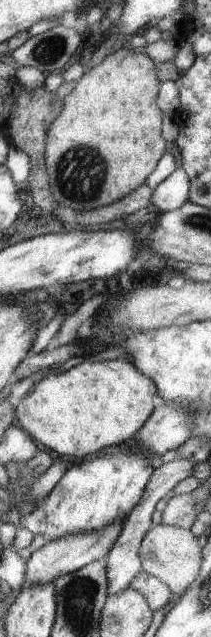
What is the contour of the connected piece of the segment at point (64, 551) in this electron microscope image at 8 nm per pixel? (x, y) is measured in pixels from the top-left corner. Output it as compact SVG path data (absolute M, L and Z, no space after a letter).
M113 522L113 526L105 526L105 530L93 530L93 532L77 532L67 534L59 540L48 540L39 550L31 554L27 562L27 580L23 587L33 584L49 584L57 578L76 573L92 562L107 558L111 548L115 546L119 534L121 534L123 522Z

